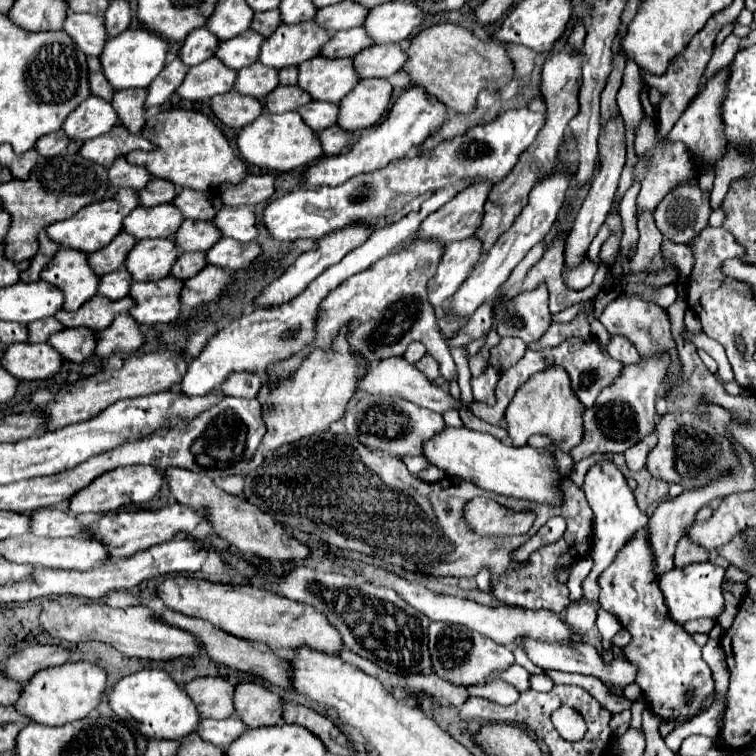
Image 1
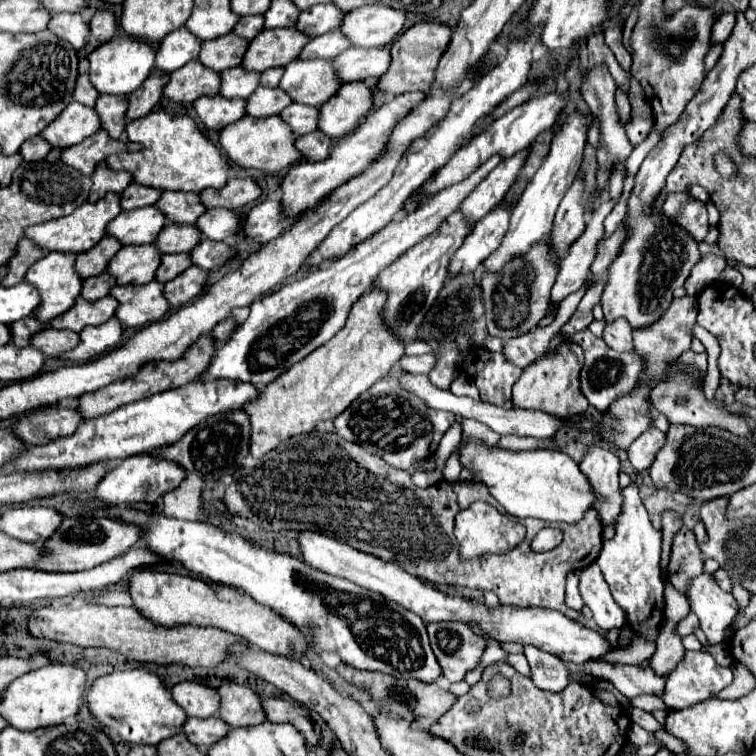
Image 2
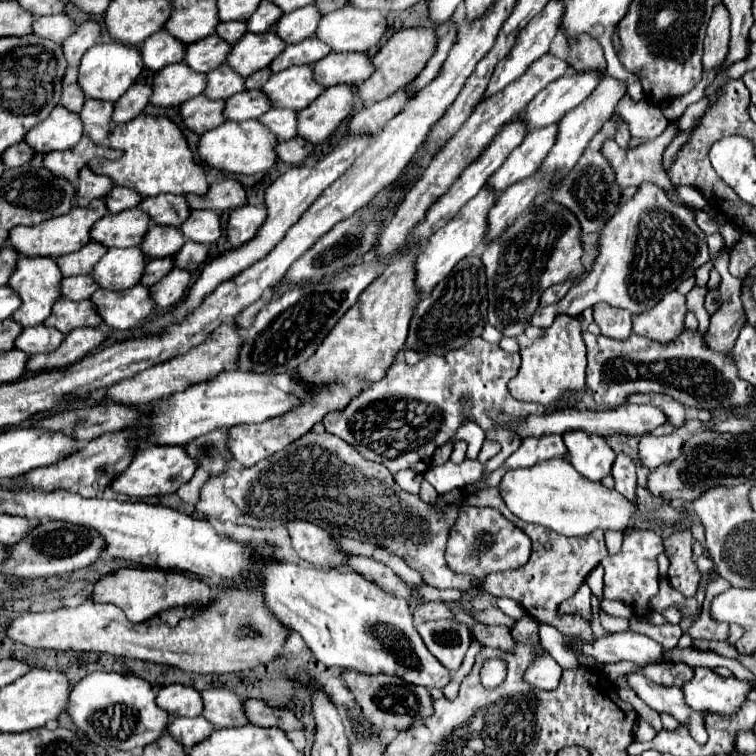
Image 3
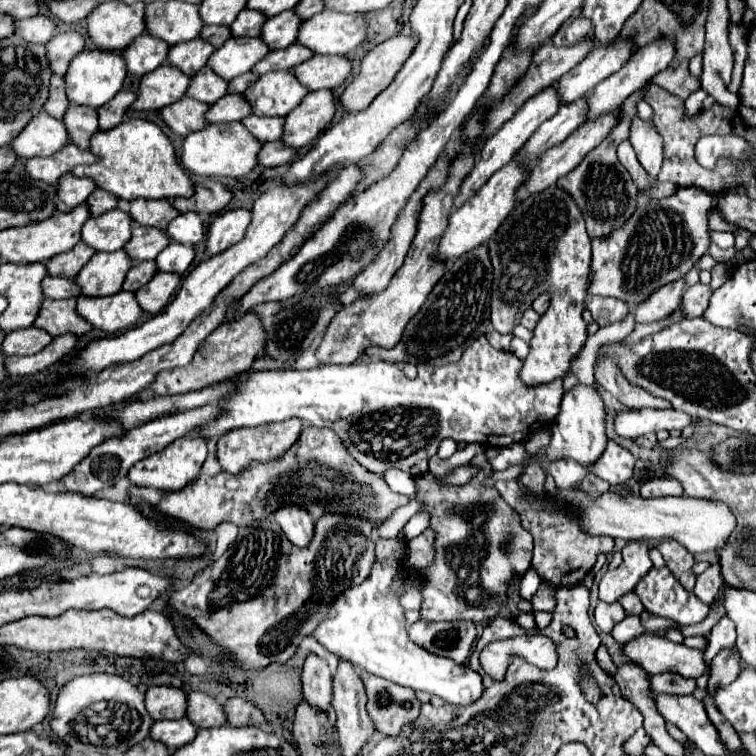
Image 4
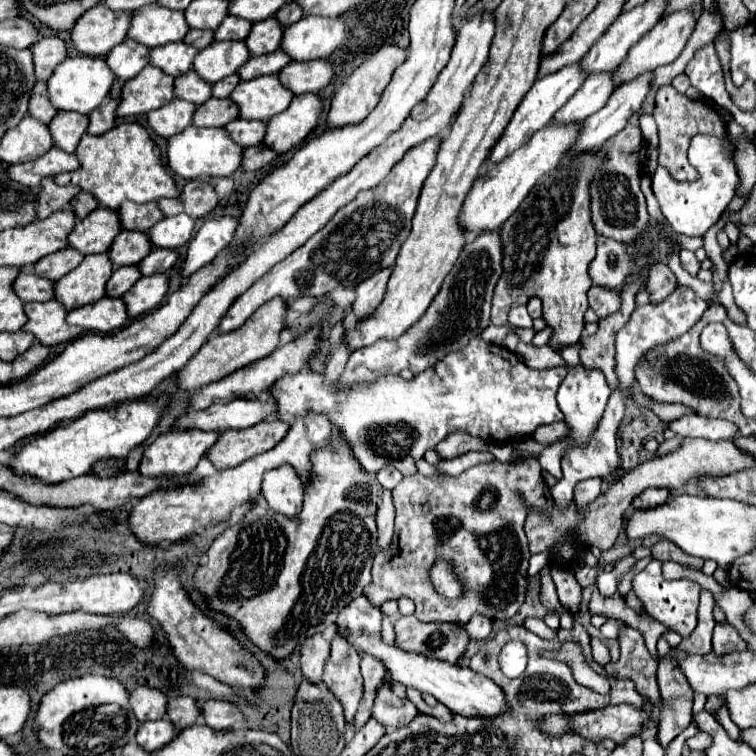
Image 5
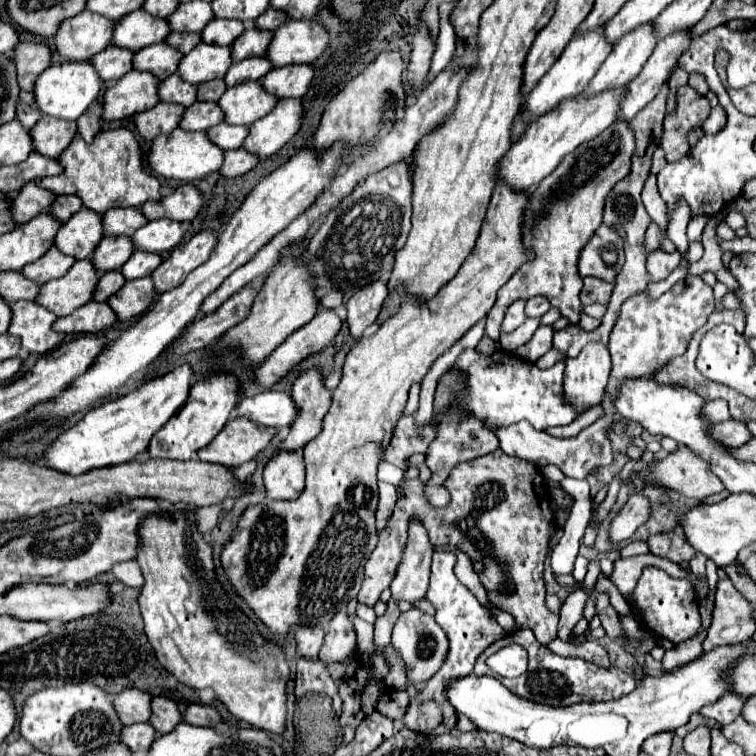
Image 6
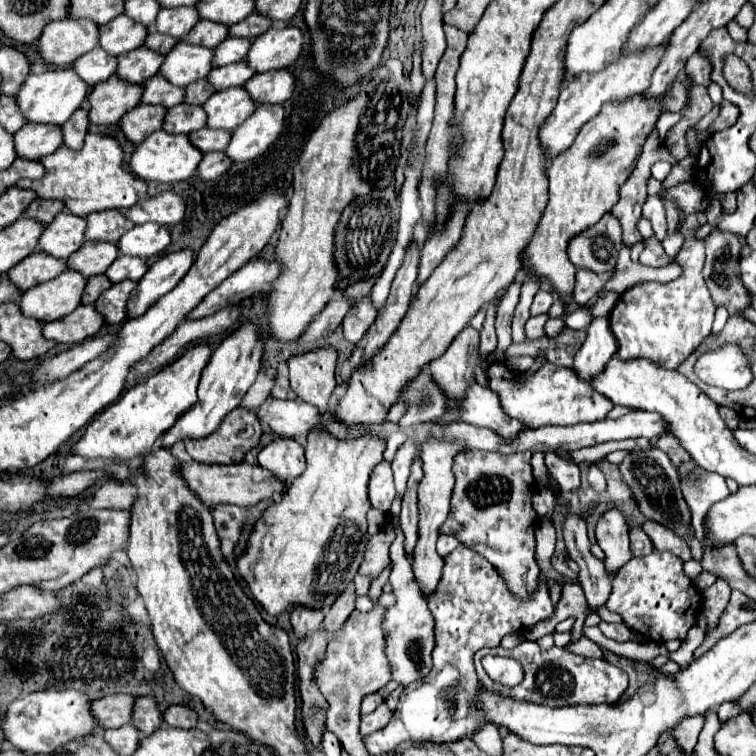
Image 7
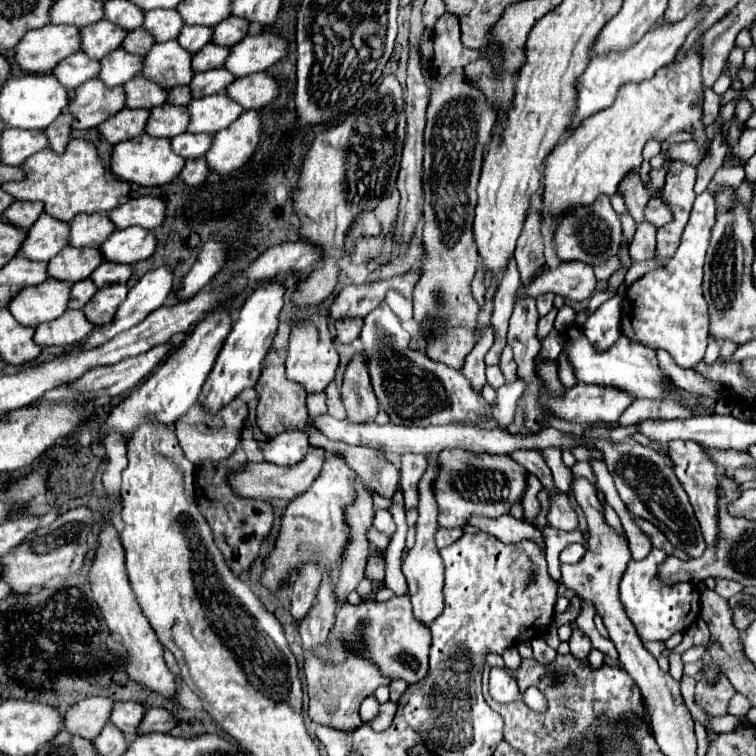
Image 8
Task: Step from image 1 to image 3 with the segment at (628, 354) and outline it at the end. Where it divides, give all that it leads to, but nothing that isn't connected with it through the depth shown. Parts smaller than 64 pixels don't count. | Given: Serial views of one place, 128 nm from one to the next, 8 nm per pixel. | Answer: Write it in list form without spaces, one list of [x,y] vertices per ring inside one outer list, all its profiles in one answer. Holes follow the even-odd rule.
[[[594,306],[594,322],[608,338],[626,340],[632,334],[632,322],[628,310],[616,310],[612,306]]]

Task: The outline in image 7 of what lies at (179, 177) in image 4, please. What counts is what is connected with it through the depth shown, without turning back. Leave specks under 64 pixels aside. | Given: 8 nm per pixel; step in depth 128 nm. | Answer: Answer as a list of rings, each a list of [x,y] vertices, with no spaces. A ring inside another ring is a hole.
[[[88,134],[82,150],[70,150],[68,146],[60,146],[54,154],[40,160],[46,168],[46,176],[40,180],[24,180],[18,182],[20,188],[36,190],[40,198],[58,198],[66,202],[68,210],[78,210],[72,214],[88,216],[92,212],[108,210],[114,202],[138,202],[142,194],[146,194],[148,184],[124,168],[124,150],[120,142],[112,136],[104,134]]]

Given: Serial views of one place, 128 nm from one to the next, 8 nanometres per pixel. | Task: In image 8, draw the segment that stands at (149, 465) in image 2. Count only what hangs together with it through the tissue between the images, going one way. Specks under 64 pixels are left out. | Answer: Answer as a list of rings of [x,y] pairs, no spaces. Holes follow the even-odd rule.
[[[262,284],[242,306],[238,320],[234,322],[224,346],[216,358],[214,368],[210,370],[202,392],[200,392],[200,406],[210,414],[218,414],[224,406],[228,406],[242,390],[254,388],[260,372],[262,372],[262,358],[272,346],[276,328],[278,328],[278,314],[284,306],[284,288],[280,284]]]

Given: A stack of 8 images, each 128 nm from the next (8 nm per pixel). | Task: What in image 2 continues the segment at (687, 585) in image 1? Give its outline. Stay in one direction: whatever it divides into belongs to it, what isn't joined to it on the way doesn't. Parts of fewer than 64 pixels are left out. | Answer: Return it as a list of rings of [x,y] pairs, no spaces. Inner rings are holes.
[[[706,572],[688,582],[688,590],[684,596],[690,602],[692,612],[698,616],[708,642],[720,644],[738,614],[738,604],[734,596],[724,592],[716,584],[712,574]]]

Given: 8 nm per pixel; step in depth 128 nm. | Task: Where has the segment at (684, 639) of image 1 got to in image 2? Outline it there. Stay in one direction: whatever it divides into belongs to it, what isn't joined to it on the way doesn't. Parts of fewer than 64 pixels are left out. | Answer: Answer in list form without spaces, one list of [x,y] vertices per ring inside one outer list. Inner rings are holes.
[[[634,482],[622,490],[622,496],[624,496],[624,510],[616,524],[616,536],[604,540],[602,552],[596,562],[610,586],[616,604],[626,612],[628,626],[636,634],[646,636],[646,640],[656,640],[664,618],[662,616],[664,582],[660,572],[660,530],[656,530],[650,524],[648,512],[638,496],[638,488]],[[686,650],[682,662],[678,662],[678,666],[666,676],[666,686],[660,694],[660,698],[664,700],[668,710],[682,710],[682,708],[698,704],[700,700],[712,698],[716,694],[716,690],[726,688],[730,682],[732,682],[732,670],[730,668],[718,666],[716,660],[704,650],[700,650],[700,652]]]

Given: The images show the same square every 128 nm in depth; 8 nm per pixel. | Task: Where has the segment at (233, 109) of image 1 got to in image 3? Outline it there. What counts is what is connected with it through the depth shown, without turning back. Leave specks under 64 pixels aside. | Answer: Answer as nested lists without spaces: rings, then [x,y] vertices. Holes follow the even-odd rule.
[[[206,96],[190,98],[180,106],[184,124],[194,130],[196,134],[204,134],[216,126],[220,126],[224,118],[224,106],[226,100],[210,100]]]

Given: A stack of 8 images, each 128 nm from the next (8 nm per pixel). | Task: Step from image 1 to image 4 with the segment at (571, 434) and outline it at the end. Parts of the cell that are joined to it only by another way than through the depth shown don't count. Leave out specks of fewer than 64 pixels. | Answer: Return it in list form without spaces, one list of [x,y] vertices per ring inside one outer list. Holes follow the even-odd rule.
[[[550,186],[544,194],[534,194],[528,202],[516,206],[500,224],[488,242],[488,252],[492,266],[496,266],[492,282],[492,326],[500,334],[512,334],[514,326],[520,324],[522,312],[532,306],[536,296],[542,292],[552,294],[550,308],[532,330],[534,336],[520,368],[520,380],[528,388],[534,388],[556,378],[566,378],[570,362],[578,356],[588,338],[582,312],[592,252],[578,206],[558,186]]]

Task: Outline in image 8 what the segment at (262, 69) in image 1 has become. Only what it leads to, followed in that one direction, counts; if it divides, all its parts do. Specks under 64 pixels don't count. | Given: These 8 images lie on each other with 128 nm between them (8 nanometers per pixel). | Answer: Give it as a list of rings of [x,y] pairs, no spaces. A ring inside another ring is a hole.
[[[144,76],[134,78],[124,88],[128,90],[130,108],[154,108],[154,106],[162,106],[168,100],[168,90],[164,90],[156,82],[148,82],[148,78]]]

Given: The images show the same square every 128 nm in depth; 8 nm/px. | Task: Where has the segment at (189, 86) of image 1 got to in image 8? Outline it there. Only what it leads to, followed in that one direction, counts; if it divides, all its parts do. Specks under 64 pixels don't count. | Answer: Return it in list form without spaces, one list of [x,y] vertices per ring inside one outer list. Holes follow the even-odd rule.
[[[92,78],[84,82],[84,86],[76,88],[76,96],[70,102],[70,110],[72,114],[76,114],[76,122],[72,124],[72,128],[96,128],[110,116],[118,114],[122,108],[126,108],[124,86],[108,88],[98,78]]]

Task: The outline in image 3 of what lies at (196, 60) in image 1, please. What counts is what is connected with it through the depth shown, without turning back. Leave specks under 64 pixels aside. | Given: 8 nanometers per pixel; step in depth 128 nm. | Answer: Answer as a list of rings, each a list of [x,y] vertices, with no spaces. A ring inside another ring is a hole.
[[[160,30],[160,32],[152,34],[152,38],[148,38],[142,44],[144,66],[154,72],[158,72],[170,64],[182,62],[184,52],[186,52],[186,44],[182,40],[178,40],[176,36],[168,34],[168,30]]]

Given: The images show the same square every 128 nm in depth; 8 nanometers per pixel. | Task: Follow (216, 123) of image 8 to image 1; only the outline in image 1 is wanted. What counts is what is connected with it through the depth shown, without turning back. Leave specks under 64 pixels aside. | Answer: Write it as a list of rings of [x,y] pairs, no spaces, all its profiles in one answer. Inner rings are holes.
[[[316,56],[302,62],[298,68],[298,86],[310,92],[314,100],[340,102],[360,82],[352,58]]]

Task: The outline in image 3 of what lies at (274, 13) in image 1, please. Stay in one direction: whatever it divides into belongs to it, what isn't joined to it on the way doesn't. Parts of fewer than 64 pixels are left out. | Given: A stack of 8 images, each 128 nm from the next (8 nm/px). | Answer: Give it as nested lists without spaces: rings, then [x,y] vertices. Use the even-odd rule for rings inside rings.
[[[222,22],[222,24],[216,28],[216,34],[218,34],[220,38],[228,40],[230,44],[236,44],[246,32],[248,32],[246,22]]]

